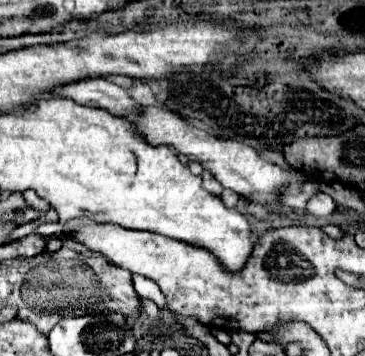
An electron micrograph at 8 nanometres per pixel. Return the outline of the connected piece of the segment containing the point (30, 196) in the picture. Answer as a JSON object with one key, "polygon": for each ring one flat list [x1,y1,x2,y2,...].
{"polygon":[[26,191,26,193,24,193,24,201,26,201,34,211,48,211,48,209,50,209,50,205,48,205,42,197,38,197,36,191]]}

